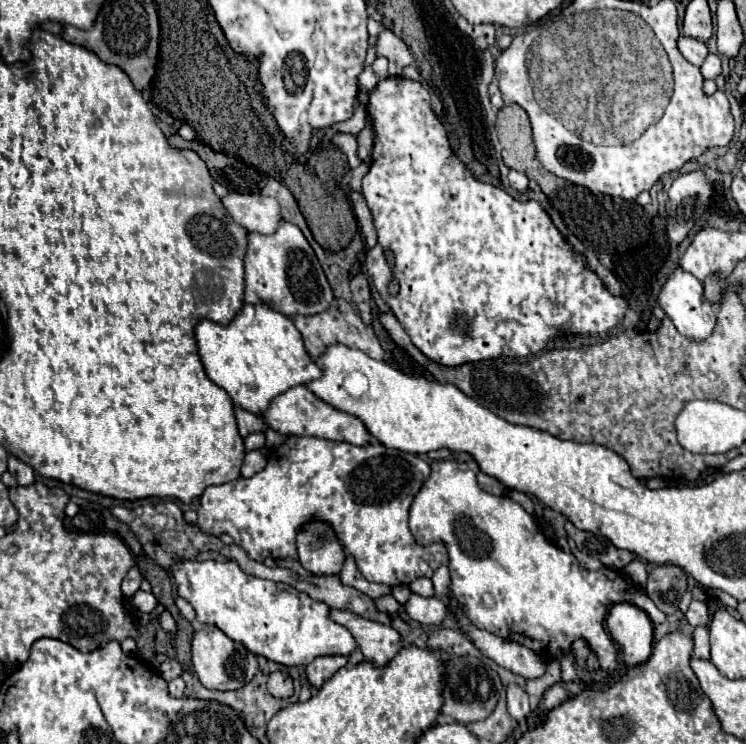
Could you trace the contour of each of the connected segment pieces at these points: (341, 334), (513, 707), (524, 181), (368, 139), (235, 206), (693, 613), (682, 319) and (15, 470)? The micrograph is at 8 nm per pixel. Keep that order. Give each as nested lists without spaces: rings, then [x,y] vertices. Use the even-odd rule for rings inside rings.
[[[336,298],[334,304],[330,304],[330,308],[322,314],[314,314],[314,316],[294,316],[292,318],[296,328],[300,330],[302,338],[304,338],[304,344],[308,348],[308,354],[316,360],[318,356],[324,354],[324,350],[330,346],[330,344],[344,344],[348,348],[358,348],[362,352],[366,352],[370,358],[374,360],[382,360],[384,358],[384,350],[374,334],[374,328],[372,324],[364,324],[362,318],[354,312],[354,308],[346,302],[346,300],[340,300]]]
[[[508,684],[506,692],[508,692],[508,712],[510,712],[510,716],[512,716],[518,724],[524,726],[526,716],[530,714],[528,694],[526,694],[524,688],[518,686],[518,684]]]
[[[510,170],[508,182],[510,182],[512,188],[516,188],[516,190],[520,190],[520,192],[524,192],[524,190],[528,188],[528,178],[526,178],[522,172],[518,172],[518,170]]]
[[[366,118],[366,126],[364,130],[356,136],[358,140],[358,158],[362,162],[370,162],[370,154],[372,154],[372,144],[374,144],[374,132],[372,132],[372,122],[370,118]]]
[[[230,194],[222,198],[226,204],[226,210],[238,224],[242,224],[248,232],[260,232],[260,234],[274,234],[282,216],[280,216],[280,204],[272,196],[262,194]]]
[[[692,600],[688,606],[688,612],[684,616],[690,626],[708,626],[708,622],[710,622],[708,606],[706,606],[706,602],[700,602],[700,600]]]
[[[676,268],[672,272],[672,276],[668,278],[668,282],[664,284],[660,296],[658,296],[658,304],[660,308],[666,312],[666,316],[674,322],[676,330],[686,336],[686,338],[692,338],[692,340],[704,340],[712,334],[714,326],[716,326],[716,310],[714,306],[704,298],[704,288],[702,288],[702,282],[684,272],[682,268]]]
[[[10,456],[10,460],[8,460],[8,472],[18,480],[20,486],[34,484],[34,470],[14,456]]]

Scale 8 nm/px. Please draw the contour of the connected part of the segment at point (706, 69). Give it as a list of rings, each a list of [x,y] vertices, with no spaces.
[[[708,54],[704,64],[700,66],[700,70],[702,70],[704,78],[716,78],[720,74],[720,58],[718,58],[718,54]]]

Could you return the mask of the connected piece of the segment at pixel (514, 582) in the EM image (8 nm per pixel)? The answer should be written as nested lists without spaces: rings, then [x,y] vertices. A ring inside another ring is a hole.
[[[440,460],[432,462],[432,474],[420,488],[418,496],[410,506],[410,532],[418,544],[442,542],[450,554],[450,598],[456,598],[460,612],[482,630],[488,630],[500,638],[514,640],[530,650],[534,650],[544,662],[554,658],[558,648],[568,650],[576,638],[584,638],[590,648],[598,654],[600,666],[604,670],[616,668],[616,644],[606,630],[608,608],[618,602],[628,602],[642,608],[654,624],[666,620],[656,604],[640,590],[624,580],[624,576],[612,568],[602,568],[590,572],[582,568],[572,554],[562,552],[558,546],[550,544],[538,530],[534,516],[530,516],[518,502],[508,496],[494,496],[478,488],[476,484],[478,464],[474,460],[456,462]]]

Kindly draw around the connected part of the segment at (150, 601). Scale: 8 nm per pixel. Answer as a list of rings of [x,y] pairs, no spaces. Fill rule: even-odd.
[[[138,590],[134,596],[132,596],[132,604],[140,610],[140,612],[154,612],[154,608],[156,608],[156,598],[154,598],[154,594],[152,592],[142,592],[142,590]]]

